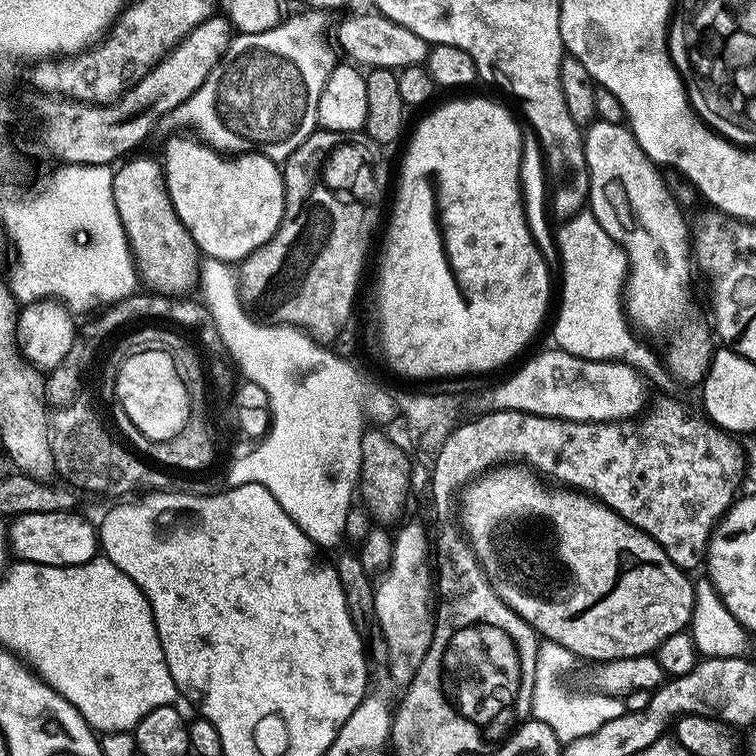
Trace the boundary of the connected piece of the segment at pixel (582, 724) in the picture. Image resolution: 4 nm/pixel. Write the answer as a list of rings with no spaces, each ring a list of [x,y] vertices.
[[[544,640],[536,650],[536,669],[534,670],[534,686],[532,687],[531,719],[546,722],[550,730],[562,742],[577,740],[586,734],[598,730],[598,726],[606,726],[606,722],[614,722],[614,718],[624,715],[624,702],[619,696],[605,696],[595,690],[588,692],[571,692],[560,681],[560,675],[574,663],[574,657],[566,646],[558,646],[558,642]]]

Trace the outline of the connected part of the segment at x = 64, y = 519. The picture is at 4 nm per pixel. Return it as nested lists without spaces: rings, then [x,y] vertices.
[[[70,512],[22,514],[7,525],[7,547],[17,561],[46,566],[74,566],[90,562],[98,552],[98,532],[88,520]]]

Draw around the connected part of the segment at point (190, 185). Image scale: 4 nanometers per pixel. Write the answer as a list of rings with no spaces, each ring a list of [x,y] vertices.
[[[172,136],[164,144],[162,167],[170,202],[182,226],[186,226],[190,238],[194,238],[197,248],[207,259],[242,261],[261,248],[282,222],[284,186],[281,165],[260,152],[227,156],[192,140]]]

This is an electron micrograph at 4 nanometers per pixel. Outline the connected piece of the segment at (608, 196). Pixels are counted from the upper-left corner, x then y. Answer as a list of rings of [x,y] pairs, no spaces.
[[[597,119],[587,125],[583,138],[589,176],[587,203],[602,230],[606,230],[606,234],[610,234],[610,238],[620,244],[628,259],[622,305],[631,327],[649,341],[657,340],[658,343],[664,344],[663,363],[681,385],[699,385],[708,373],[714,340],[706,320],[704,325],[699,310],[688,301],[688,275],[691,274],[692,268],[694,269],[694,264],[690,259],[690,224],[686,216],[684,220],[683,214],[680,213],[680,200],[667,189],[661,169],[640,149],[631,131],[623,123],[611,124]]]

